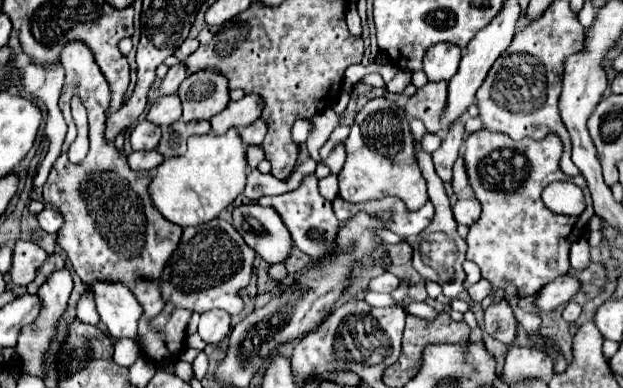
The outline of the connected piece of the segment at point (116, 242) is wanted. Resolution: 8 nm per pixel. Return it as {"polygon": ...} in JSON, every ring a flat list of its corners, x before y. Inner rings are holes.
{"polygon":[[82,43,66,45,62,51,62,65,66,69,66,79,60,95,60,109,64,113,68,133,62,153,44,185,44,199,64,215,64,227,58,231,58,245,84,283,98,279,126,283,144,309,142,319,138,321,138,347,154,365,176,363,186,347,186,327,192,311,174,309,168,325,160,333,150,331,150,319,166,305,162,291,158,291,158,279,180,243,182,227,174,227,174,223,162,219,162,215,154,211,154,203,150,203,148,193,152,175,146,171,132,171,126,163,126,153,118,151,114,143,104,137,110,89,102,71,94,63,90,49],[74,91,78,91,90,121,90,151,78,165,70,163,66,155,70,143,76,139,76,125,70,115,70,97]]}

